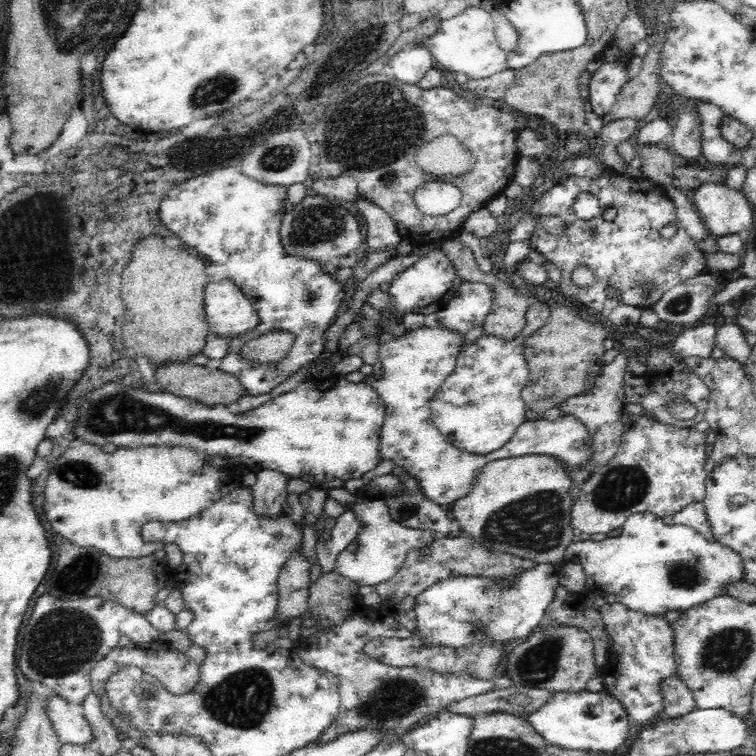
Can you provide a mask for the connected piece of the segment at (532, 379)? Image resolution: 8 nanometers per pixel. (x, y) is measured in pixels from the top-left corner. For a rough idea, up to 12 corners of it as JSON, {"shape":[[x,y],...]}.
{"shape":[[568,306],[522,339],[527,421],[595,387],[606,328]]}

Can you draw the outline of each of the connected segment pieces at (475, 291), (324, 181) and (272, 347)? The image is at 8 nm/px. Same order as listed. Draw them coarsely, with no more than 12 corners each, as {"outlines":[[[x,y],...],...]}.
{"outlines":[[[463,281],[438,312],[425,315],[430,327],[462,333],[491,312],[494,292]],[[317,176],[309,193],[333,201],[356,201],[356,178]],[[270,332],[248,340],[240,355],[279,361],[291,347],[289,332]]]}

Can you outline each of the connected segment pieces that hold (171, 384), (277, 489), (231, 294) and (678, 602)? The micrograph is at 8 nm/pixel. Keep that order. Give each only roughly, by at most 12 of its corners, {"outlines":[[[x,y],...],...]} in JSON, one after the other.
{"outlines":[[[190,362],[154,370],[163,392],[208,409],[235,409],[236,376]],[[256,471],[250,487],[252,511],[280,521],[289,492],[288,476]],[[208,281],[209,330],[240,338],[260,324],[234,281]],[[650,512],[568,545],[608,604],[681,612],[746,581],[740,553]]]}

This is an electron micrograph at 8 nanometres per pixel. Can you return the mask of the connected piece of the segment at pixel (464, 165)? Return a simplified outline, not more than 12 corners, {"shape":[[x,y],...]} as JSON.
{"shape":[[452,135],[424,143],[417,166],[428,174],[459,175],[473,156]]}

